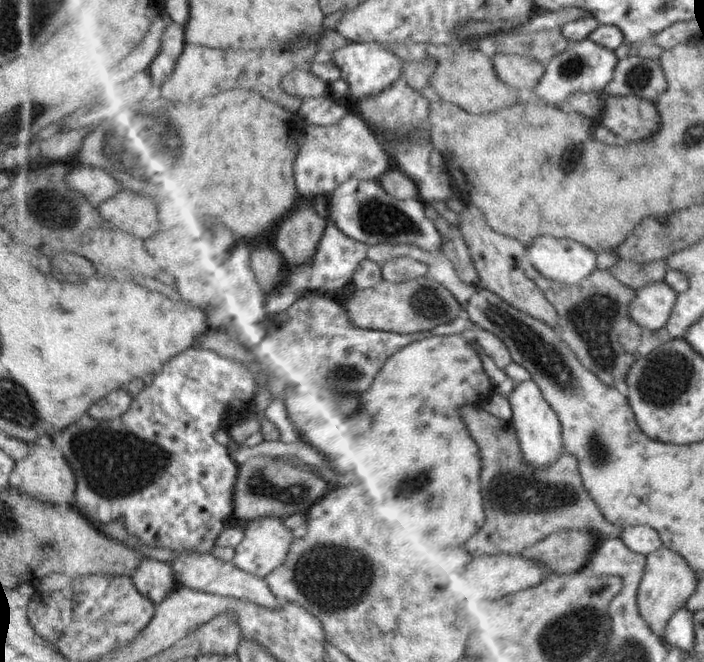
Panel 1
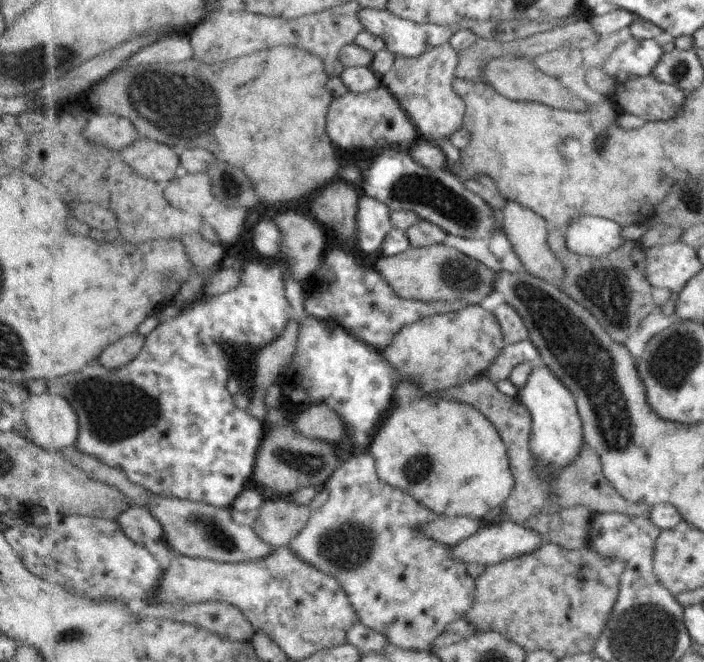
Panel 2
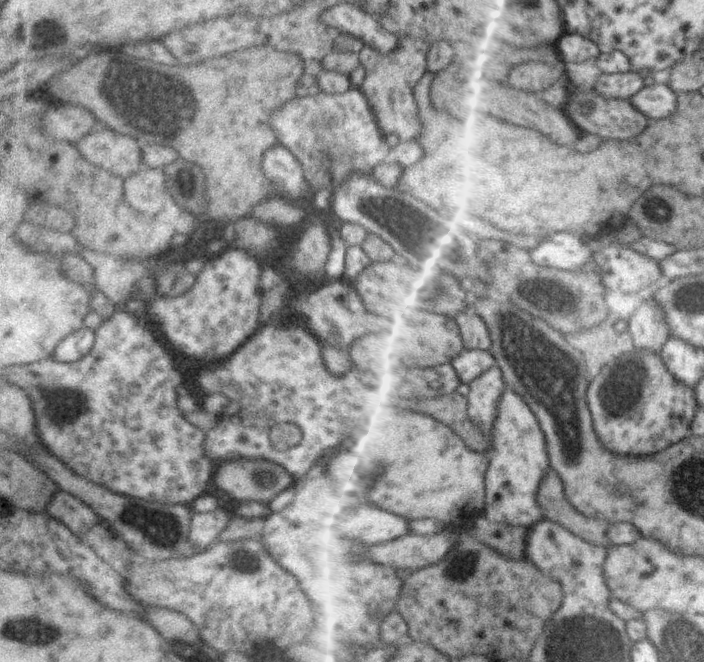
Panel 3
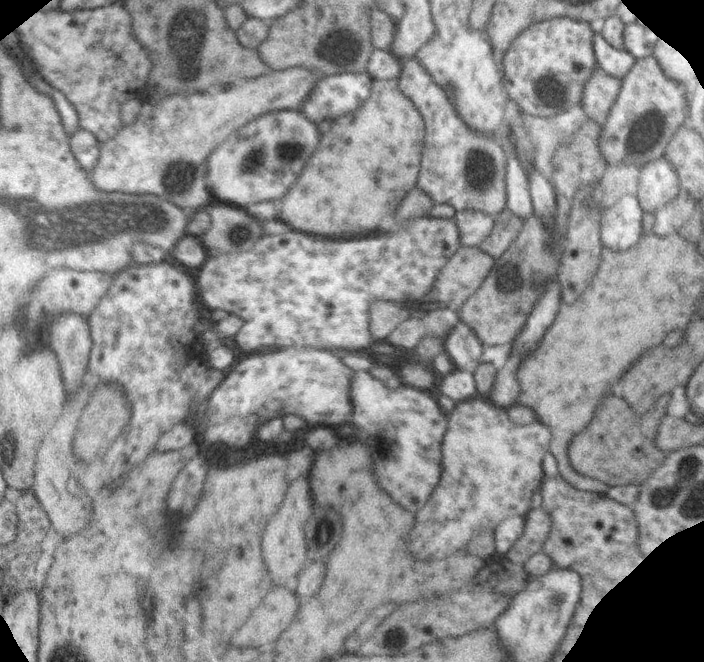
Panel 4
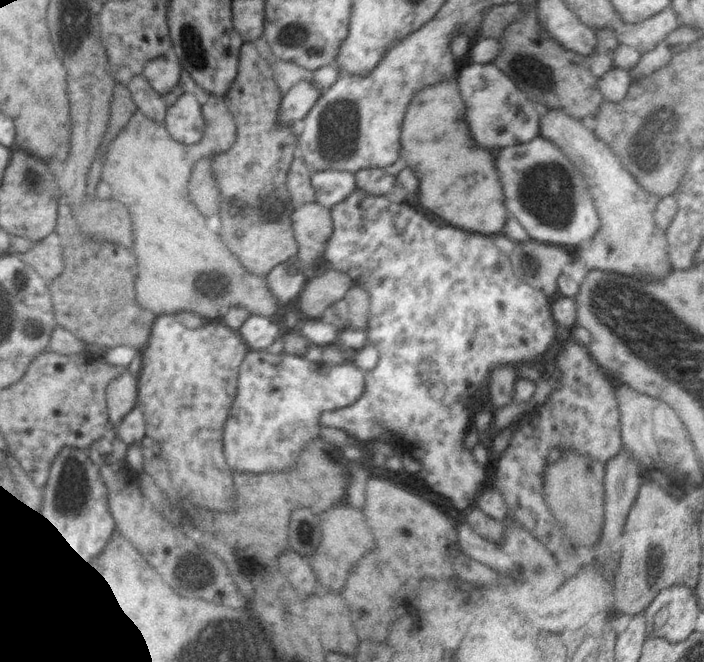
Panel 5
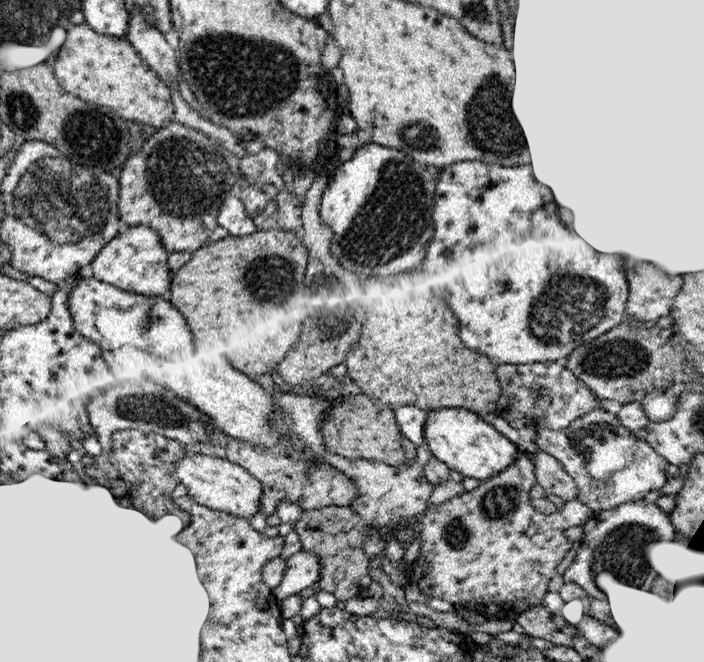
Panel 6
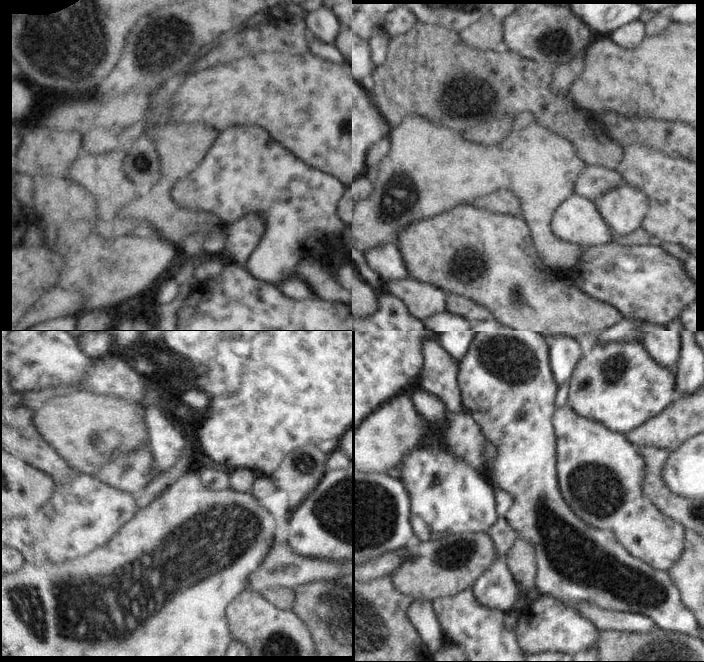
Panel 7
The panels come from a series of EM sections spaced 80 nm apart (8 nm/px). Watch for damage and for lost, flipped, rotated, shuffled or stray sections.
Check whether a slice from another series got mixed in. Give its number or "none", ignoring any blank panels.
6

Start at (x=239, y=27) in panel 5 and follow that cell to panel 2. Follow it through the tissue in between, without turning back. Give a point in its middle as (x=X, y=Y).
(x=700, y=294)

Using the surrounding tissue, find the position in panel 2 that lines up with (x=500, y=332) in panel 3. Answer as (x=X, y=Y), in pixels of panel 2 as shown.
(x=544, y=323)

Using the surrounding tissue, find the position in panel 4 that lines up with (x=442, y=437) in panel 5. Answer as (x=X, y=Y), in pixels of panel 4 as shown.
(x=245, y=389)

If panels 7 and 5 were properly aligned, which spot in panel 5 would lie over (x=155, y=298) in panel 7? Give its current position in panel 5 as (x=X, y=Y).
(x=425, y=476)

